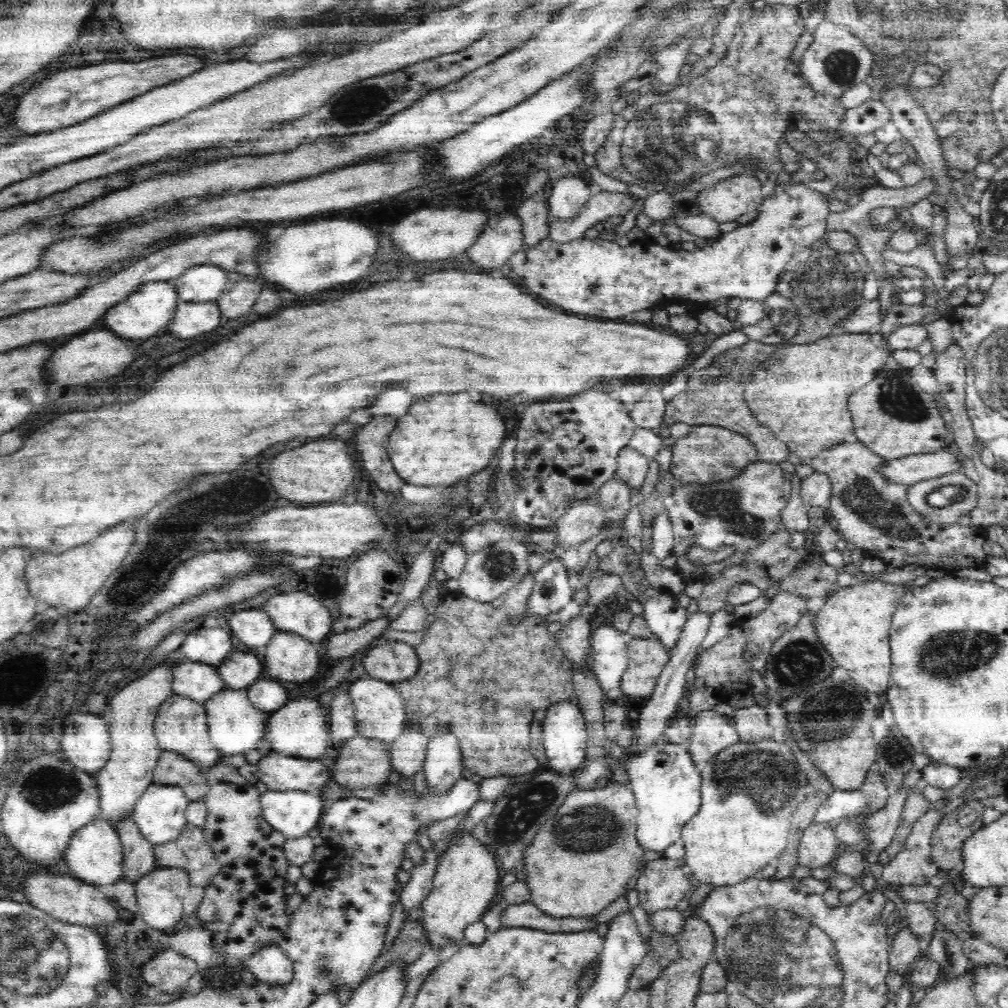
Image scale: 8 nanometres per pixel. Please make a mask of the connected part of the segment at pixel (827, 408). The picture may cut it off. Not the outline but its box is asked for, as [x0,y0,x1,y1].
[744,331,891,461]

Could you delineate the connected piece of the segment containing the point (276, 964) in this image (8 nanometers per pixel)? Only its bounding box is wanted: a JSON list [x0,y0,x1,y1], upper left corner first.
[247,944,294,986]

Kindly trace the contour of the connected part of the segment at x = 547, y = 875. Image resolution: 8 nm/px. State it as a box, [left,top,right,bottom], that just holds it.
[524,781,646,917]

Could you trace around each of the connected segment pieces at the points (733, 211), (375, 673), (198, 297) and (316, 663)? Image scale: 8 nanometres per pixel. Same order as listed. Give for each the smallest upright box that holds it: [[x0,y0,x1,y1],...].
[[698,175,763,223],[363,640,420,685],[170,265,229,302],[264,631,320,682]]

